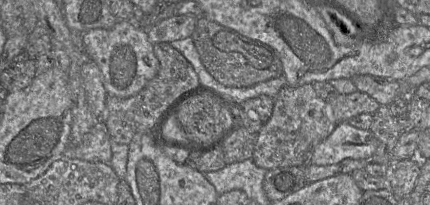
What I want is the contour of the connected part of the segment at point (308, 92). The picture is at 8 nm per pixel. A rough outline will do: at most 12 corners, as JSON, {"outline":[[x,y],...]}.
{"outline":[[313,84],[283,87],[255,164],[308,166],[335,129]]}

